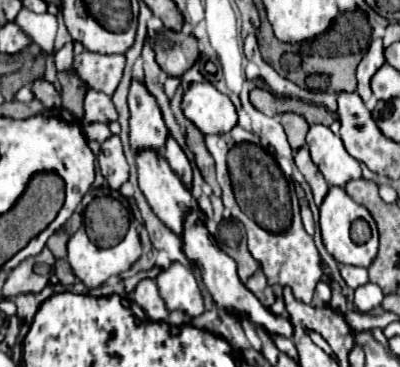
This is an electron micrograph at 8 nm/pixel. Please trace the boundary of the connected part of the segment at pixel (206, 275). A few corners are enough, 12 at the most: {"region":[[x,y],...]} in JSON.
{"region":[[201,209],[183,223],[183,253],[213,301],[273,335],[293,335],[237,277],[235,261],[205,227]]}

